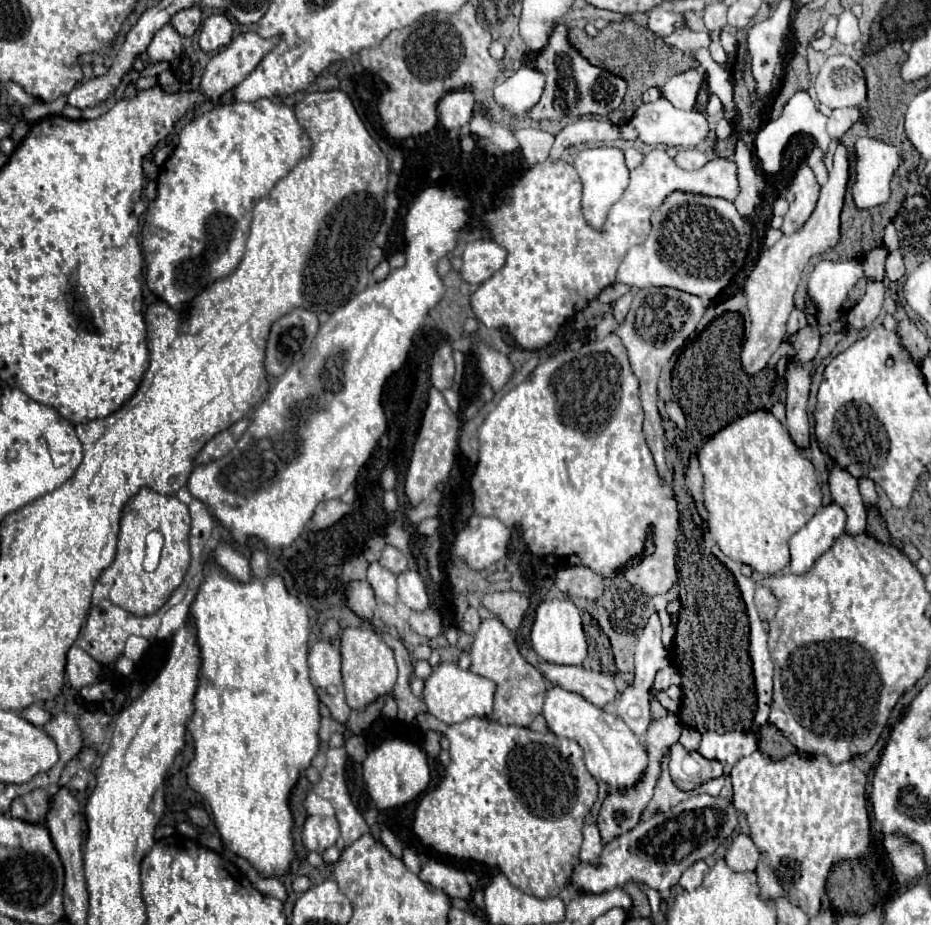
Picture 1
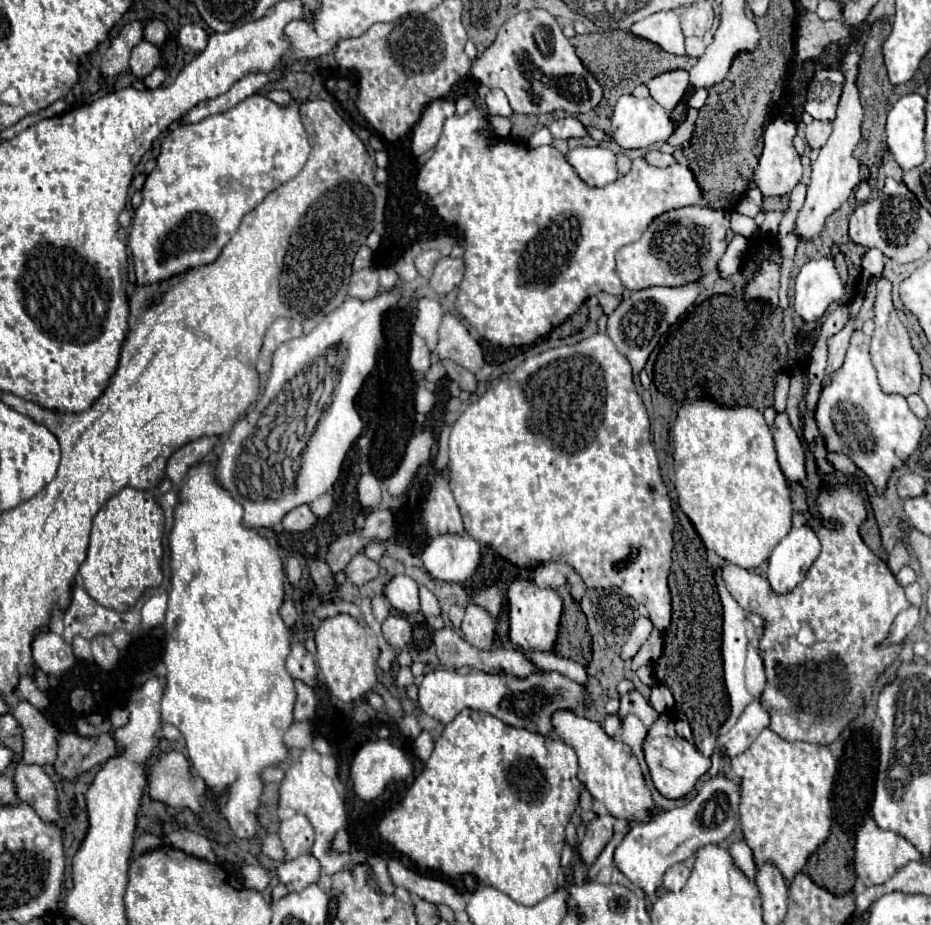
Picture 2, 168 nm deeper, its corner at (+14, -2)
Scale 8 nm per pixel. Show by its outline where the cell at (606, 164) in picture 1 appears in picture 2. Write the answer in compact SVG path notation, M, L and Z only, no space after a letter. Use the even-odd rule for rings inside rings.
M605 146L575 148L567 154L567 162L575 168L577 176L593 188L603 188L617 180L615 154Z

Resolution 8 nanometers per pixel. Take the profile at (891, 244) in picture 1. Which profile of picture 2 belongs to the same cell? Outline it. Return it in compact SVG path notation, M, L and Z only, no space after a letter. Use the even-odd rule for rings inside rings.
M871 248L863 256L863 280L865 280L865 284L869 284L869 280L883 270L883 264L885 264L885 256L879 248Z

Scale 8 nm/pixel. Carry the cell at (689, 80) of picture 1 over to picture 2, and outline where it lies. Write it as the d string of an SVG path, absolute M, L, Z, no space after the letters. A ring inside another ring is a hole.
M687 70L665 72L661 76L655 76L647 84L651 98L657 104L661 104L667 112L671 112L677 106L677 102L683 98L687 86L689 86L689 72Z

